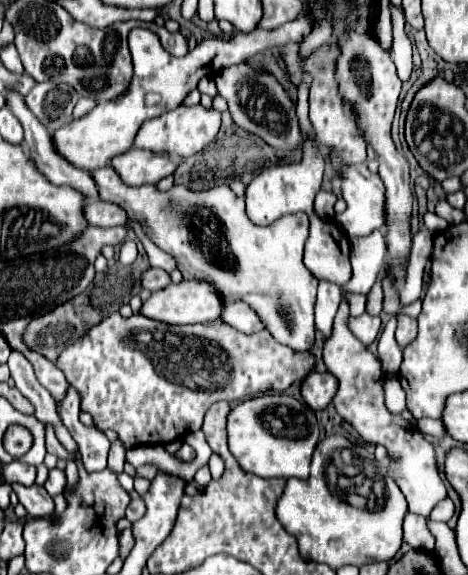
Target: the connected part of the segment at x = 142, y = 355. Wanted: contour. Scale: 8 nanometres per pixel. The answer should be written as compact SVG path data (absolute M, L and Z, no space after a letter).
M112 312L106 320L88 328L76 342L68 344L58 354L56 366L80 394L80 410L92 416L94 426L98 430L116 430L124 448L136 448L156 444L158 440L160 446L166 446L176 438L180 440L186 434L200 430L206 410L218 400L242 400L254 394L284 392L292 382L302 380L312 372L314 358L308 352L296 352L278 344L266 330L248 336L230 328L222 320L170 326L140 314L124 318L120 312Z

